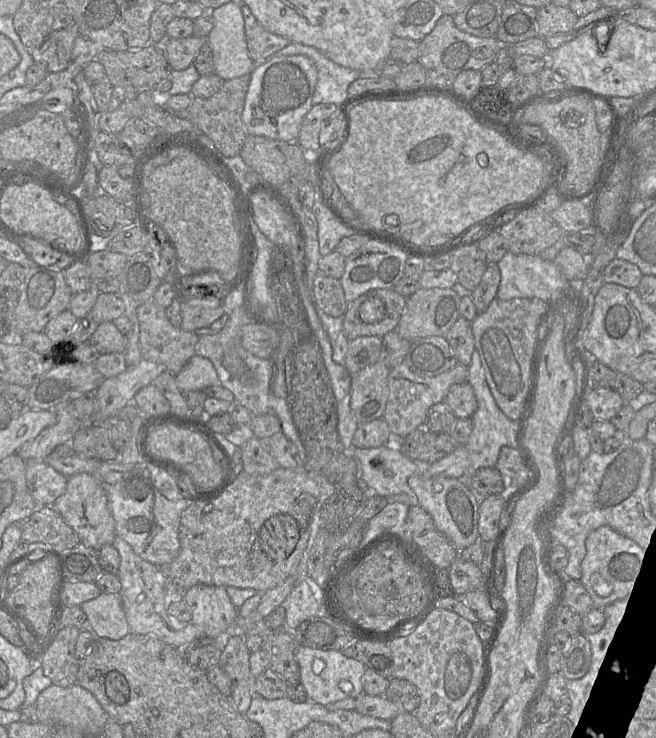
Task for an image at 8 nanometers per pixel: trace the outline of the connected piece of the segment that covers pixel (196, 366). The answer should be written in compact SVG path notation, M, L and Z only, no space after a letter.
M193 355L175 375L181 391L203 391L212 385L221 385L213 363L202 356Z

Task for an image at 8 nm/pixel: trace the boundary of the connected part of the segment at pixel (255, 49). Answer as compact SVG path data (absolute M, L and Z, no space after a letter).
M241 4L244 17L245 36L249 56L257 64L266 62L277 51L290 44L288 38L266 30L254 17L249 7Z

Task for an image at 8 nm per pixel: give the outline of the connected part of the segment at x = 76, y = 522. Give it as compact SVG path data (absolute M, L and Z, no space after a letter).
M88 473L68 477L65 492L52 505L74 530L80 543L95 550L110 545L116 538L116 522L112 515L105 490L99 480Z

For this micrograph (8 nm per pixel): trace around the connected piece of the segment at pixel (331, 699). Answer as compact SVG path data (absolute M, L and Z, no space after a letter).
M305 646L297 647L295 654L300 683L311 702L327 706L346 698L357 698L364 693L362 677L366 667L362 662L349 658L338 650L321 650Z

